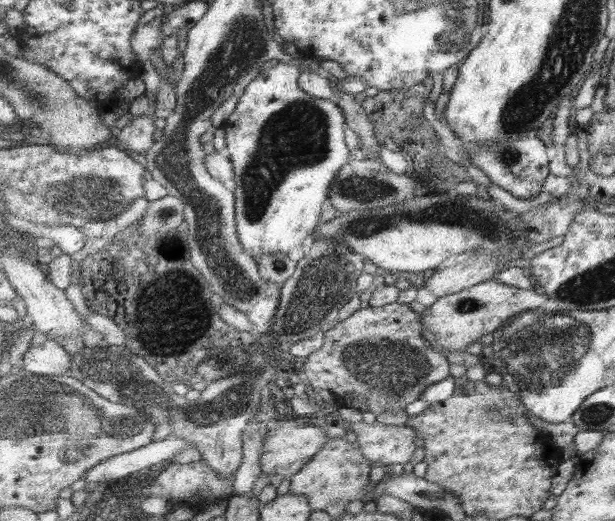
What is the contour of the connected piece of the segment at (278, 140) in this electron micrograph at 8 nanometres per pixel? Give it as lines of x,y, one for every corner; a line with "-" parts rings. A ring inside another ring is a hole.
279,63
268,68
245,87
233,113
221,128
227,139
227,154
236,171
236,219
240,242
256,260
267,253
289,253
314,235
321,211
329,203
331,182
349,163
351,149
346,143
346,115
332,100
311,97
299,86
302,69

